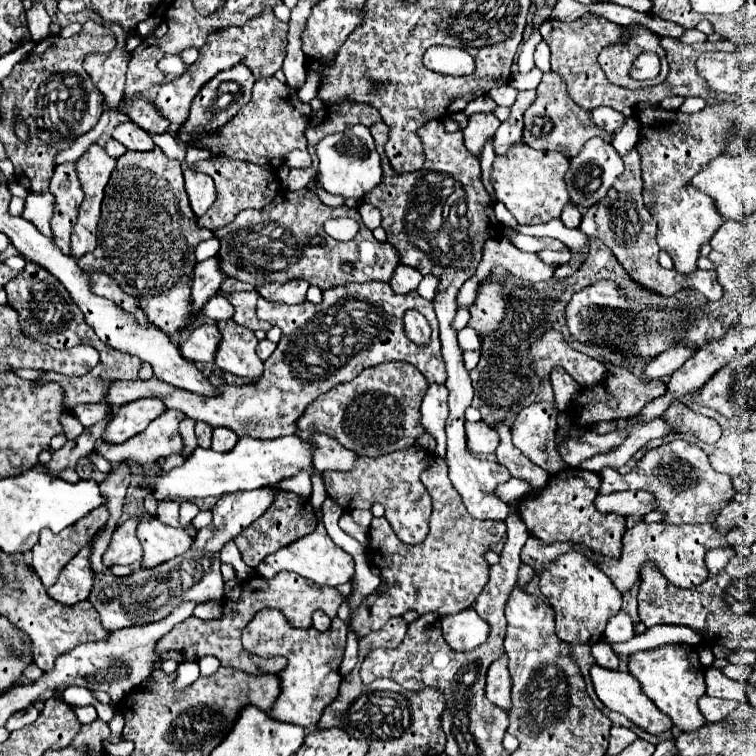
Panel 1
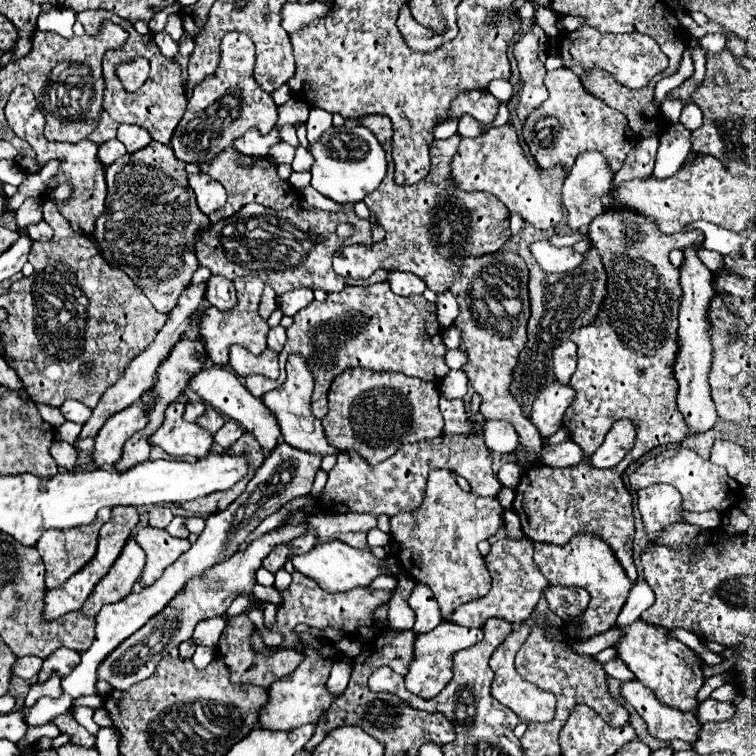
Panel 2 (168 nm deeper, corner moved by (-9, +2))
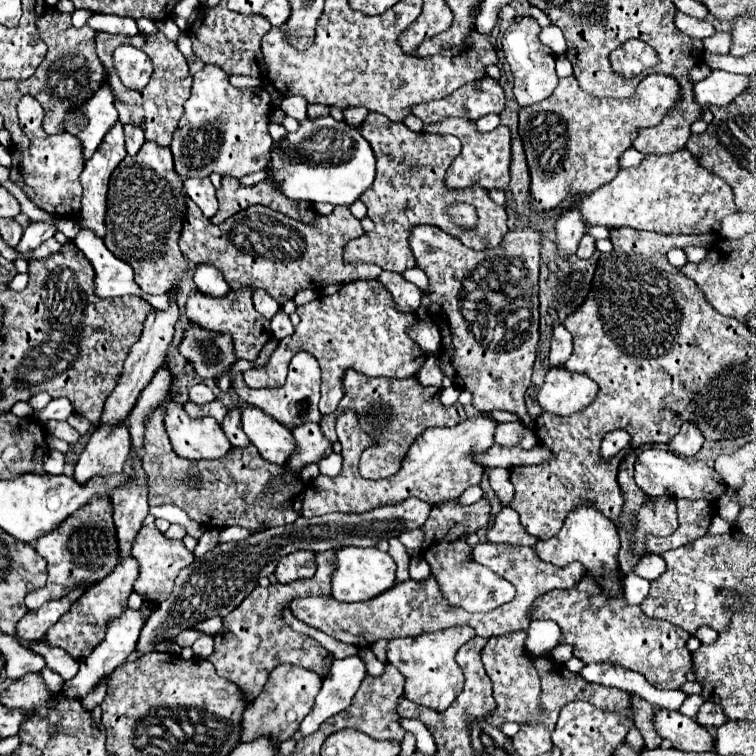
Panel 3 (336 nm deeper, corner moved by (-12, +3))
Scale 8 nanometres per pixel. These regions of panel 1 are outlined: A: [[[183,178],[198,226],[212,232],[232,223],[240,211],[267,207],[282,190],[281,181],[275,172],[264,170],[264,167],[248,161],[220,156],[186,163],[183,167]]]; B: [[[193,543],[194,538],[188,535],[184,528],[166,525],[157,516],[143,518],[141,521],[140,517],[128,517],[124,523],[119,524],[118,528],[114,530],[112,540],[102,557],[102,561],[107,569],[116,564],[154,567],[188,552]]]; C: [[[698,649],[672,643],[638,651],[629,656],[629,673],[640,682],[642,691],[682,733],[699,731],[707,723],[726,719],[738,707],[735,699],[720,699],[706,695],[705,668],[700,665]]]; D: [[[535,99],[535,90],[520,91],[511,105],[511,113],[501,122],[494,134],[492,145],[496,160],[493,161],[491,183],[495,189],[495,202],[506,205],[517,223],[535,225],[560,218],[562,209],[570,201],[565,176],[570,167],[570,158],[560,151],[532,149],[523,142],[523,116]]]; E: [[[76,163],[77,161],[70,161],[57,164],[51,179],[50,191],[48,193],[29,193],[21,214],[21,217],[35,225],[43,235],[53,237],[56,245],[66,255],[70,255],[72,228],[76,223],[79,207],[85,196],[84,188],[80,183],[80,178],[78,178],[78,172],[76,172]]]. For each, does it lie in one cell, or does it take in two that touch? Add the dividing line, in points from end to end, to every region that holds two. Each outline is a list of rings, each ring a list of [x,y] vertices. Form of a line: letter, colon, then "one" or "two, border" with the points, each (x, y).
A: two, border (184, 166), (204, 172), (213, 180), (216, 194), (214, 201), (200, 216), (196, 217)
B: two, border (140, 521), (134, 533), (142, 547), (140, 564)
C: two, border (705, 694), (698, 700), (698, 708), (707, 721)
D: two, border (522, 142), (517, 142), (501, 157), (497, 156)
E: two, border (48, 192), (55, 199), (54, 214), (50, 222), (53, 236)

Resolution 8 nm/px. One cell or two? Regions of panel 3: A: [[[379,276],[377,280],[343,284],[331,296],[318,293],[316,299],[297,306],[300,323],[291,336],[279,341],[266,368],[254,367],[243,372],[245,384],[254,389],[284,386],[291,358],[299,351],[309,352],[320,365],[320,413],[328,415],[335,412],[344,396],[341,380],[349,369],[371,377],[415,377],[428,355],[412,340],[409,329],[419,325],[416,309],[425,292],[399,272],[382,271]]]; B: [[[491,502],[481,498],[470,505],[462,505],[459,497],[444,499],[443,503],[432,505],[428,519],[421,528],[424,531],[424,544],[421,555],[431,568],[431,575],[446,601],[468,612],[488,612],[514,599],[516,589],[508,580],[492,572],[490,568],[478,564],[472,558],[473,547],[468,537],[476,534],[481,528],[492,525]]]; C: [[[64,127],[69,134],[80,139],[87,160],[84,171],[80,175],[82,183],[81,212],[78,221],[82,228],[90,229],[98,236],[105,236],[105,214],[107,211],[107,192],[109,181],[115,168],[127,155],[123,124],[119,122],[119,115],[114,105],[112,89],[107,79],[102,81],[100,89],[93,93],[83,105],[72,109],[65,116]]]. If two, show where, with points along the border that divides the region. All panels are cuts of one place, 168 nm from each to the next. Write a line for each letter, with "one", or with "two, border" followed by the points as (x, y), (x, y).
A: two, border (377, 280), (389, 291), (395, 305), (400, 310), (415, 313)
B: one
C: two, border (118, 120), (105, 134), (99, 146), (87, 161)

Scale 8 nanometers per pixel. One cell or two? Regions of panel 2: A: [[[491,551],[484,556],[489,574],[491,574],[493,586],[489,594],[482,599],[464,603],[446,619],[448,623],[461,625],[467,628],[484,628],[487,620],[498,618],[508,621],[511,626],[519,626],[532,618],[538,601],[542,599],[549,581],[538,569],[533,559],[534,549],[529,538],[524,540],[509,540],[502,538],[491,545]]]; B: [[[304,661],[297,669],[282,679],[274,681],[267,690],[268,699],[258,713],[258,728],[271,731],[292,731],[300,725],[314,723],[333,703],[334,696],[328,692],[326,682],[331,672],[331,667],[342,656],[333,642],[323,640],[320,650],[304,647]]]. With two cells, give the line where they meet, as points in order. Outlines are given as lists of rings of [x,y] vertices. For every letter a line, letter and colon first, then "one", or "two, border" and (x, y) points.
A: one
B: one

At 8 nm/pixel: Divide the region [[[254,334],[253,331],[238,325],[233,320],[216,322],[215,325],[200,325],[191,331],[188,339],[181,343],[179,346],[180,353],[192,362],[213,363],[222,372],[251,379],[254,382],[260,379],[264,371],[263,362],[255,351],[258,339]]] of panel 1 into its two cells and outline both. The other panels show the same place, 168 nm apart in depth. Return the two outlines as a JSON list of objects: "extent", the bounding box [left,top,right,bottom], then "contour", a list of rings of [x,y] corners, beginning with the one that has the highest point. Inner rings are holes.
[{"extent":[214,320,264,382],"contour":[[[233,320],[216,322],[216,326],[222,341],[214,357],[215,367],[252,382],[260,379],[264,365],[255,351],[258,345],[255,333]]]},{"extent":[180,324,222,363],"contour":[[[216,324],[200,325],[181,345],[180,353],[192,362],[213,363],[222,335]]]}]

